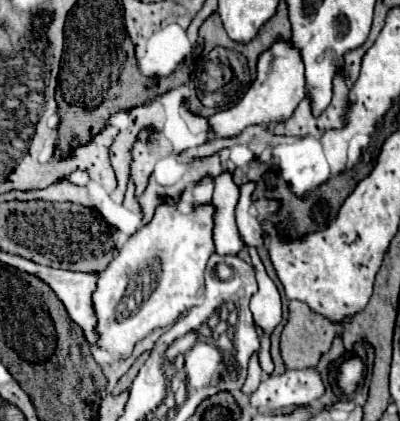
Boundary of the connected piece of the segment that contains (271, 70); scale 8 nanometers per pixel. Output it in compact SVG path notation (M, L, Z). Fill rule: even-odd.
M276 39L266 51L260 53L256 65L256 79L248 87L246 95L230 109L218 111L210 117L210 129L214 137L232 137L240 133L246 125L270 121L282 121L292 115L296 105L306 95L306 81L304 81L304 63L300 59L300 49L294 47L292 41Z

